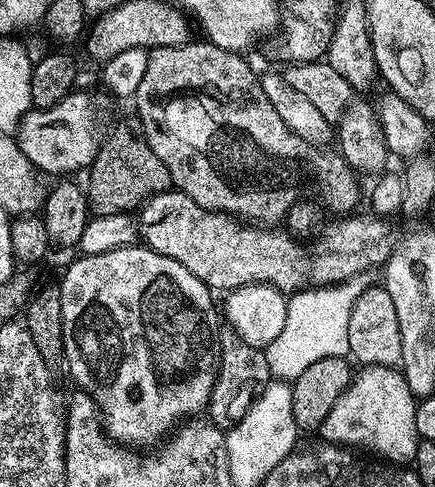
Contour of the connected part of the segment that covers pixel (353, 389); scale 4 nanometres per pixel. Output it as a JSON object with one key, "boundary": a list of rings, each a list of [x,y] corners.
{"boundary":[[[365,366],[360,371],[354,375],[339,402],[331,406],[331,414],[327,414],[319,429],[320,439],[350,450],[366,448],[374,452],[369,453],[374,457],[398,466],[412,465],[417,458],[419,443],[415,430],[418,397],[413,395],[400,370]]]}

